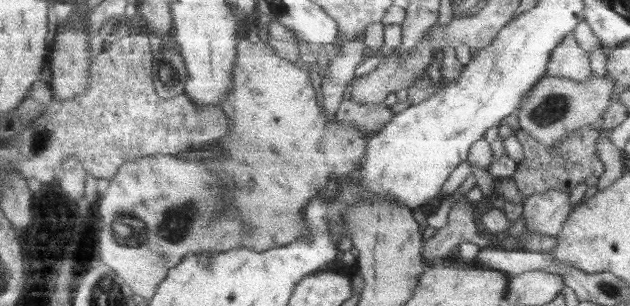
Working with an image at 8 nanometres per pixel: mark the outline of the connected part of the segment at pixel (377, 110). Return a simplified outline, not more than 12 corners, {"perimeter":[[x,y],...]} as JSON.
{"perimeter":[[347,97],[337,115],[342,124],[378,132],[396,115],[384,102]]}

